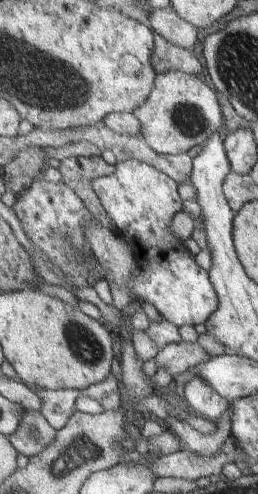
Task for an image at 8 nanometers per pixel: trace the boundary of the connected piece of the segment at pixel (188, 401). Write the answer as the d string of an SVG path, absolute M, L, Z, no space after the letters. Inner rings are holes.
M194 376L184 388L183 405L190 405L190 411L197 411L207 420L218 423L219 417L229 409L232 403L222 397L202 376Z

